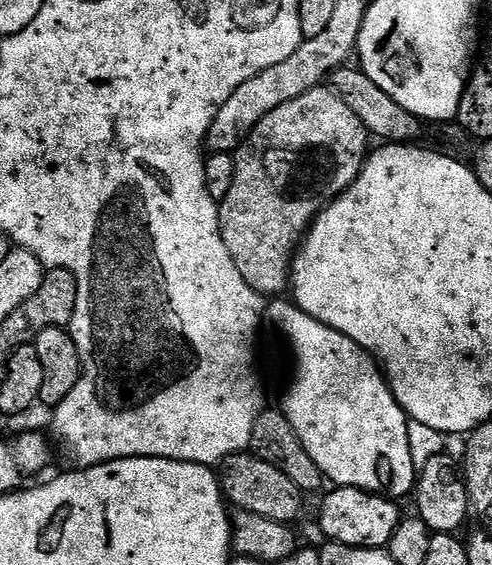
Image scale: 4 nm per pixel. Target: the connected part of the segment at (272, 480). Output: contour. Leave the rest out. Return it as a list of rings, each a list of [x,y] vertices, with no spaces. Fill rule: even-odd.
[[[253,452],[233,454],[225,458],[220,464],[220,485],[231,507],[244,512],[256,512],[256,516],[268,516],[268,520],[294,524],[302,510],[304,491],[296,488],[296,484],[292,484],[292,480],[288,480],[280,468],[268,464]]]

